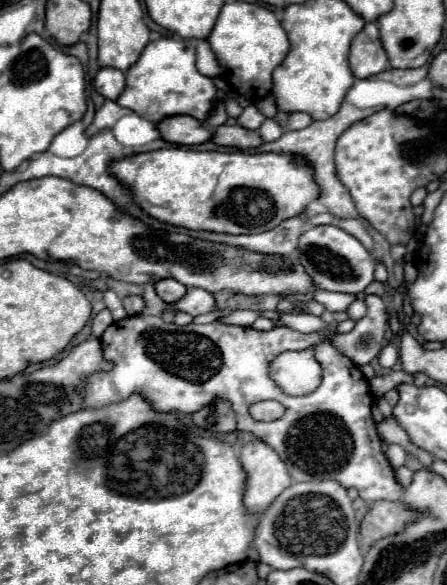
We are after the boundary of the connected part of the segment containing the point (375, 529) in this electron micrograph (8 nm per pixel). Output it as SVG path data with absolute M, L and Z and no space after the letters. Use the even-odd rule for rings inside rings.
M400 501L398 503L376 503L372 507L372 511L366 513L364 521L362 521L362 537L368 541L376 541L384 535L402 531L402 527L406 523L410 523L412 519L418 519L422 513L414 513L410 509L406 509Z

